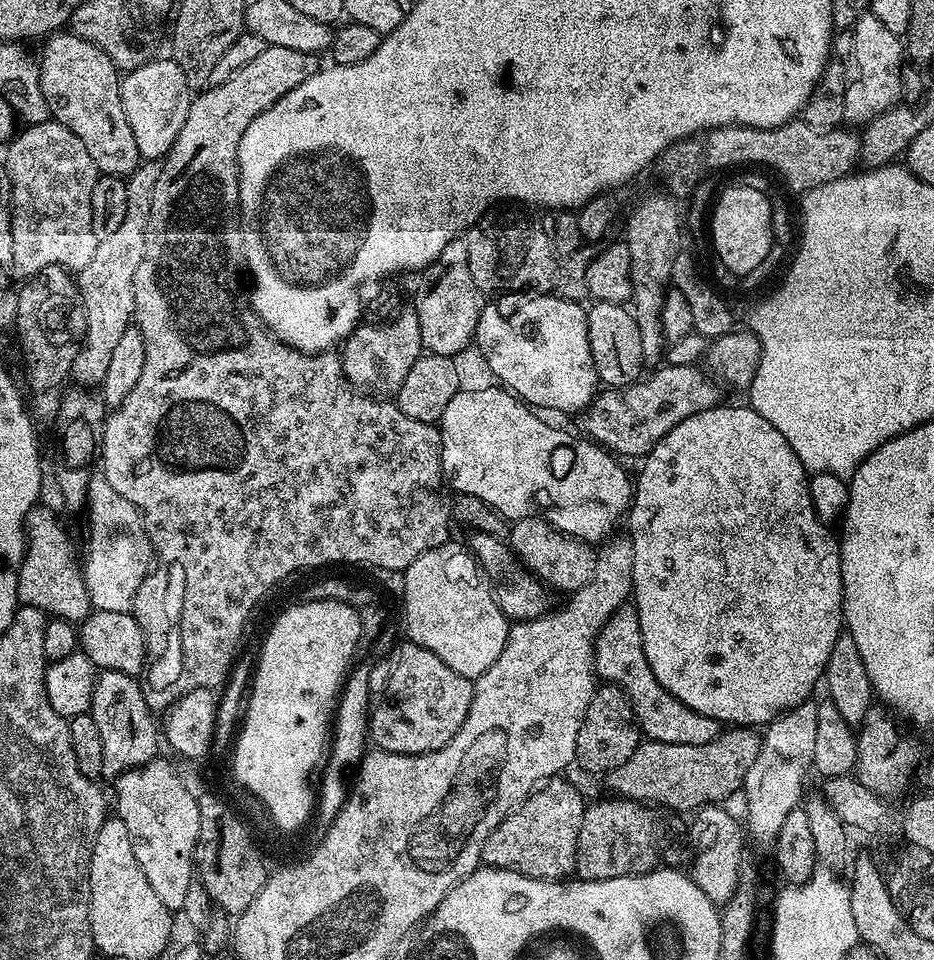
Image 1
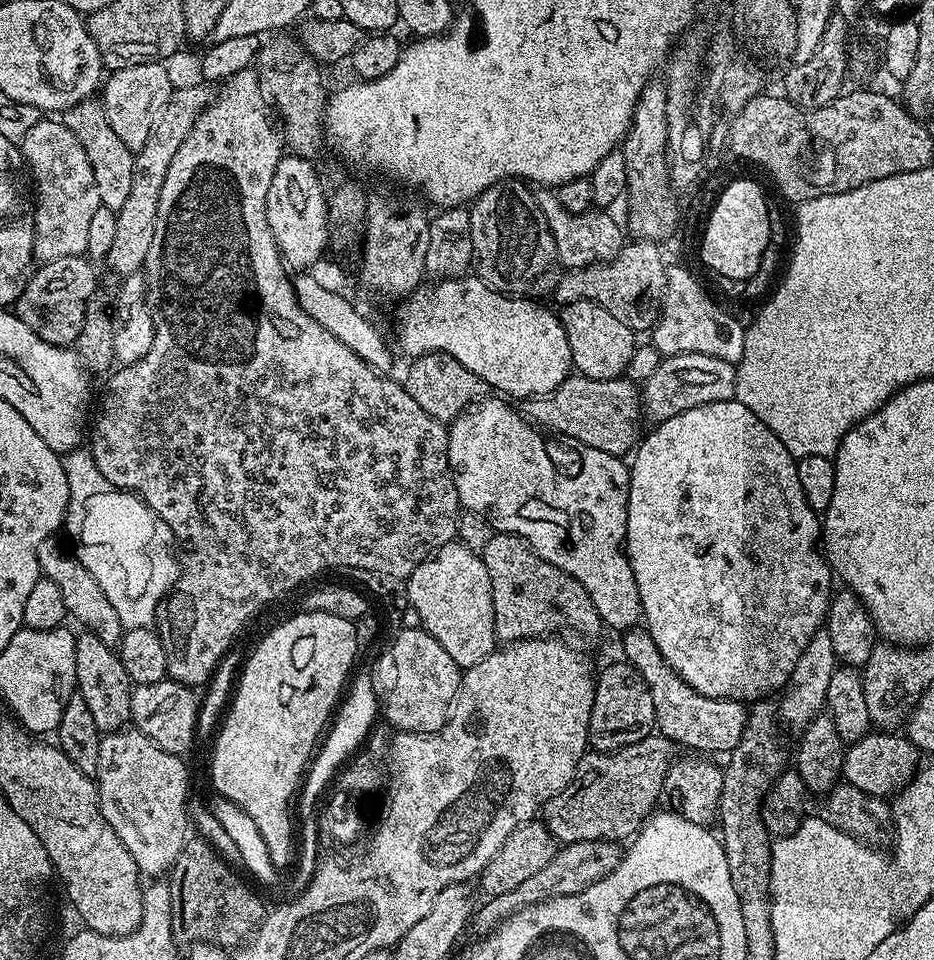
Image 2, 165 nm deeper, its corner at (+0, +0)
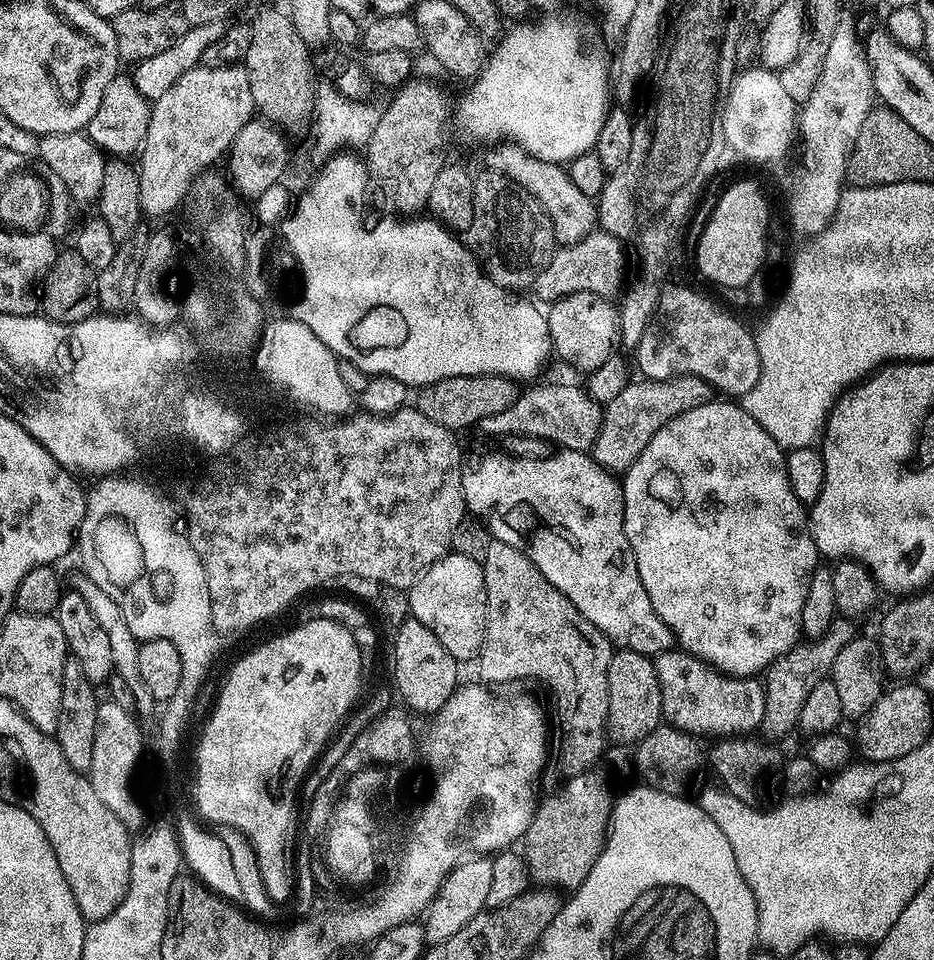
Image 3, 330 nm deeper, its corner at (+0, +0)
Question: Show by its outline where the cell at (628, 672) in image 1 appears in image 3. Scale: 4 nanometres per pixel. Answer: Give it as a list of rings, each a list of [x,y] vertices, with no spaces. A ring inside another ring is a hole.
[[[683,650],[655,657],[658,686],[662,686],[663,719],[691,736],[723,738],[752,734],[763,725],[766,694],[763,683],[751,676],[728,676]]]

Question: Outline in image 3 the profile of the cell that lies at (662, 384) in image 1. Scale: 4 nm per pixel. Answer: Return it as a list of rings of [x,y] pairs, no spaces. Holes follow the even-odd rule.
[[[536,384],[533,388],[525,387],[514,406],[506,406],[502,414],[490,414],[479,424],[479,431],[488,436],[533,436],[536,440],[549,440],[557,444],[557,449],[569,452],[588,452],[596,440],[596,432],[600,429],[601,405],[597,404],[583,387],[575,388],[572,384]]]

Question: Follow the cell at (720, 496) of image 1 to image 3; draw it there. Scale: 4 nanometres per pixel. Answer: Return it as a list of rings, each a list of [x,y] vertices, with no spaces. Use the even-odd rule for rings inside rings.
[[[713,398],[702,406],[694,406],[694,410],[686,410],[686,414],[678,414],[678,418],[666,422],[666,426],[662,426],[662,430],[658,430],[658,434],[650,438],[646,450],[638,454],[634,466],[623,473],[622,487],[624,529],[636,556],[642,586],[646,586],[646,594],[650,594],[650,606],[654,606],[658,618],[662,618],[662,622],[670,626],[670,630],[676,635],[677,645],[683,651],[698,657],[725,675],[755,677],[796,645],[802,636],[802,605],[806,603],[806,590],[810,586],[812,571],[818,566],[818,553],[808,529],[806,506],[794,495],[794,490],[790,490],[785,449],[780,448],[778,442],[774,442],[774,438],[770,438],[770,434],[766,434],[766,430],[758,426],[758,422],[754,422],[750,414],[746,414],[744,407],[724,398]]]

